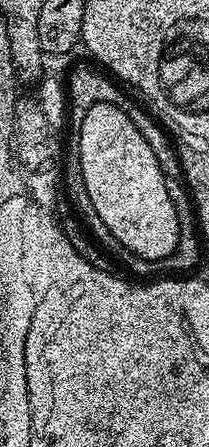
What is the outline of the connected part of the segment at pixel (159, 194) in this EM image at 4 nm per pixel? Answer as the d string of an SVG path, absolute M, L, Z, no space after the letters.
M96 102L84 122L80 122L80 134L76 145L78 168L82 171L82 184L86 187L86 196L90 199L90 208L98 215L98 220L110 231L110 236L122 248L127 248L134 256L142 260L165 262L173 254L180 238L180 222L176 218L176 206L168 195L166 176L152 154L152 146L144 142L144 134L136 130L136 122L120 110L120 106L108 102Z

